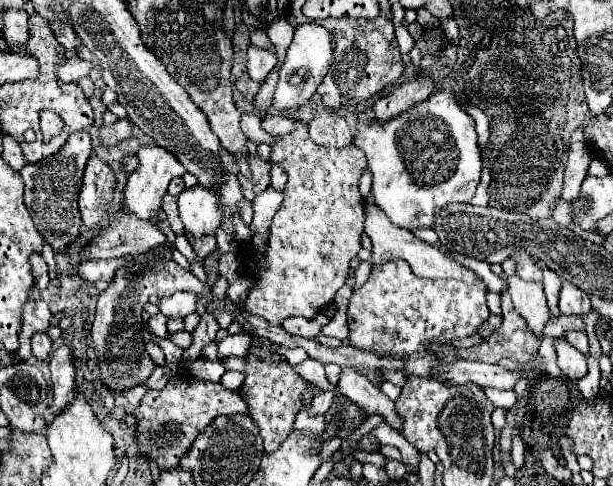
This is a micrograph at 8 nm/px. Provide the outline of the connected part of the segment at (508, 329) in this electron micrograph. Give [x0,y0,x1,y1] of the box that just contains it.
[455,290,541,364]

